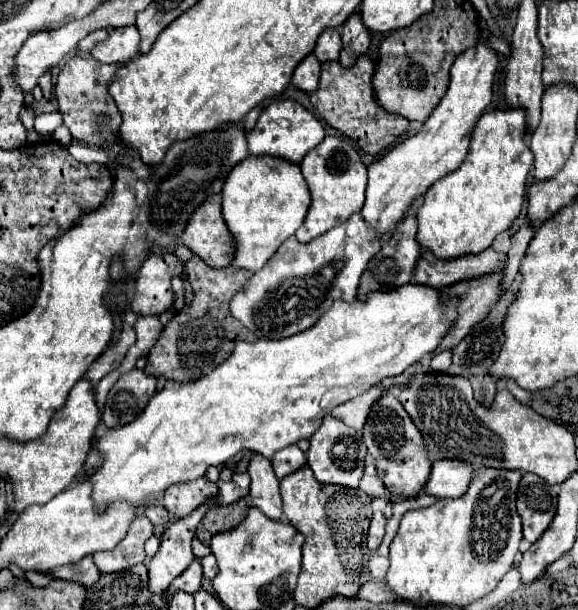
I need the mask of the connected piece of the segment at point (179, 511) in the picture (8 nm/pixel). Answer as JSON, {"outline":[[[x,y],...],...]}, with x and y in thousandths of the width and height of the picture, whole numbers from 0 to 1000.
{"outline":[[[346,782],[332,792],[311,792],[291,798],[291,805],[280,811],[280,828],[291,834],[294,844],[322,848],[346,825],[356,825],[356,818],[363,818],[374,808],[377,808],[377,792]]]}

